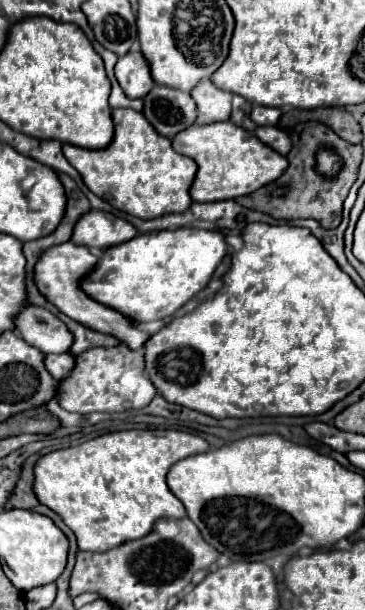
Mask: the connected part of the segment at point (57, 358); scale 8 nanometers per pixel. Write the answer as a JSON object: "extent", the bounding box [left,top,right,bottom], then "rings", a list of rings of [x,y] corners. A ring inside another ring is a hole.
{"extent":[45,354,75,380],"rings":[[[45,354],[45,368],[55,380],[63,380],[73,370],[75,360],[69,354]]]}

